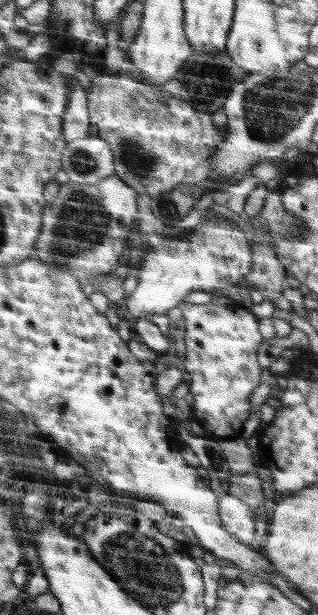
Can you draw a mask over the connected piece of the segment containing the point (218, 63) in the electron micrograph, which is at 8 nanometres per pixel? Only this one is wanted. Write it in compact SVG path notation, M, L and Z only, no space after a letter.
M226 49L218 52L198 53L190 55L188 61L180 69L176 77L171 81L164 82L159 87L162 91L168 91L175 99L182 99L204 114L213 115L219 109L222 109L228 93L232 91L234 85L238 85L248 73L242 66L234 63L234 60L228 56Z

